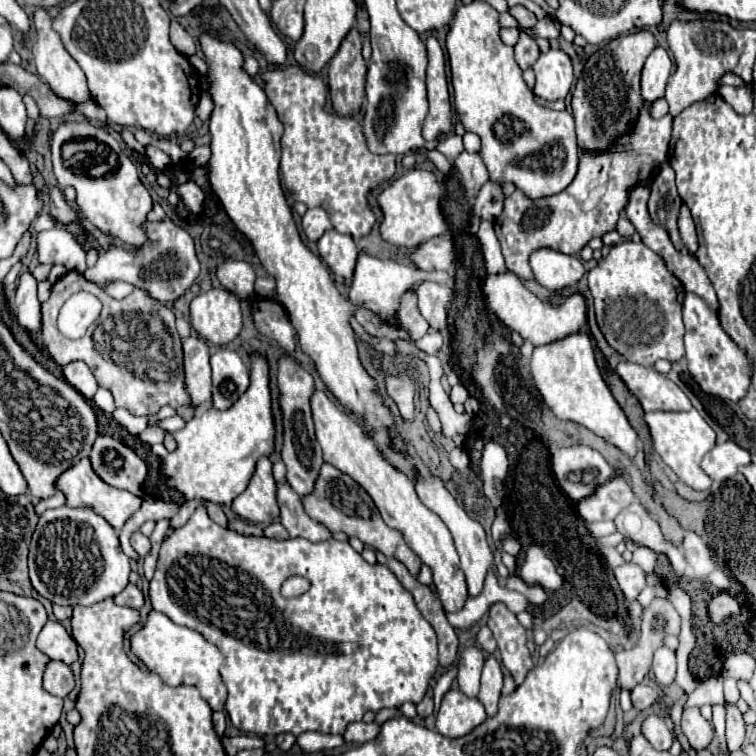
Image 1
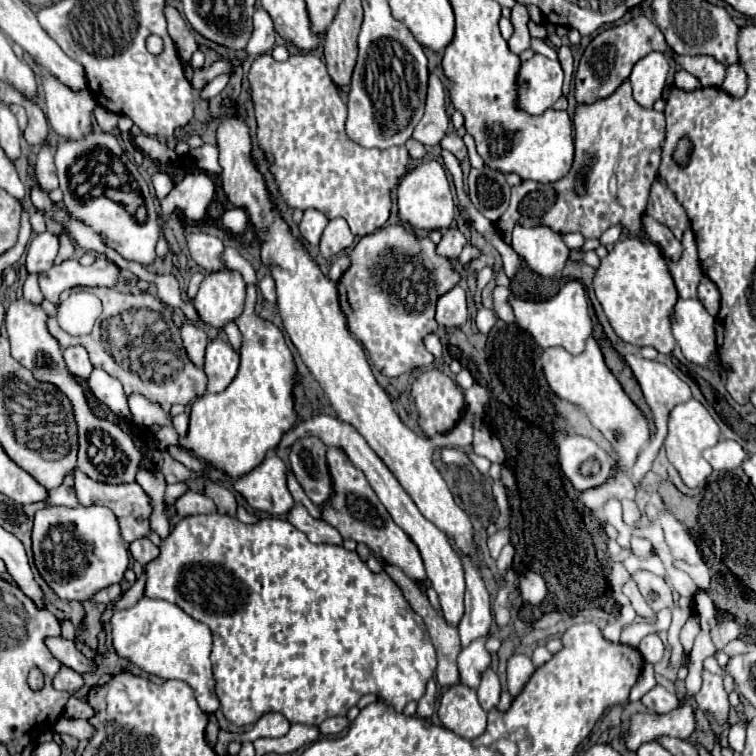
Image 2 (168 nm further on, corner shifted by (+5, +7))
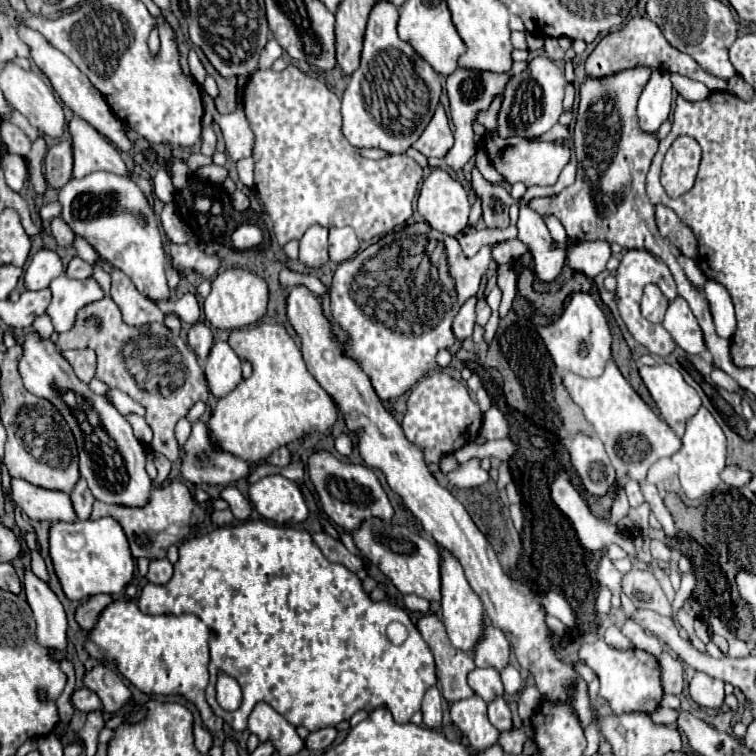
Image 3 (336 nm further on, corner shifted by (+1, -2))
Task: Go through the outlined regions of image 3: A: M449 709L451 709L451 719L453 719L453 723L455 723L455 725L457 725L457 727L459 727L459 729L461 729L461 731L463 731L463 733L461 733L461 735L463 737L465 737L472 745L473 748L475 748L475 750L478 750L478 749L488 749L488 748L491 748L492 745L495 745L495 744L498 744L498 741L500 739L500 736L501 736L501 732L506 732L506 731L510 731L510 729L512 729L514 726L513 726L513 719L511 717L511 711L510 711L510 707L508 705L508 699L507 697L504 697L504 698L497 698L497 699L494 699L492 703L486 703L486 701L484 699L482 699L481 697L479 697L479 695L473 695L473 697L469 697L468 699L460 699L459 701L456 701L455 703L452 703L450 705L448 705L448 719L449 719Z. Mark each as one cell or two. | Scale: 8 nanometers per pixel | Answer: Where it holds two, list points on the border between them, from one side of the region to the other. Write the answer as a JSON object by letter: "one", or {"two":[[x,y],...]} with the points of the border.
{"A":{"two":[[488,703],[488,720],[500,732]]}}

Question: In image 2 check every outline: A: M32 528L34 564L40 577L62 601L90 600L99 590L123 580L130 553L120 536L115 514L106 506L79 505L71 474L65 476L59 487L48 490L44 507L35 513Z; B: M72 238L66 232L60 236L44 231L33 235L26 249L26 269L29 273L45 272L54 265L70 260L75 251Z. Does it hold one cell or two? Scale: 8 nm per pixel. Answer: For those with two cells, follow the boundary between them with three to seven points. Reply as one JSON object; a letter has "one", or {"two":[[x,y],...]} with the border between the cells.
{"A":{"two":[[44,505],[56,504],[69,507],[78,505]]},"B":{"two":[[58,236],[59,246],[53,258],[54,264]]}}

